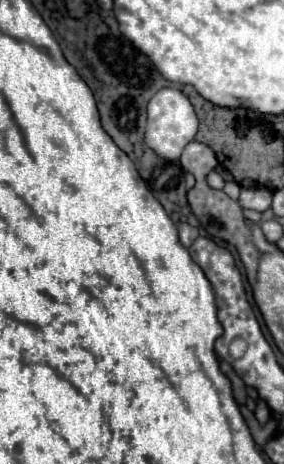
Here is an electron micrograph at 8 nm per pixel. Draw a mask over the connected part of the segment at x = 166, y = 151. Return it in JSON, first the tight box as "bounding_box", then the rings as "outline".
{"bounding_box":[145,87,199,161],"outline":[[[165,87],[151,97],[151,101],[147,105],[145,143],[149,149],[155,151],[157,157],[161,157],[165,161],[177,161],[181,157],[181,151],[185,149],[185,145],[193,141],[197,127],[199,127],[199,119],[193,111],[193,105],[179,89]]]}

